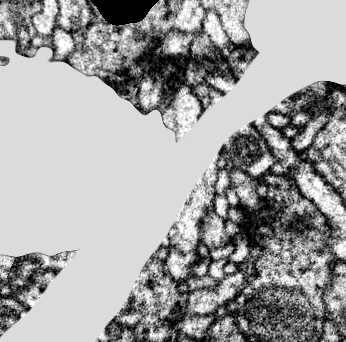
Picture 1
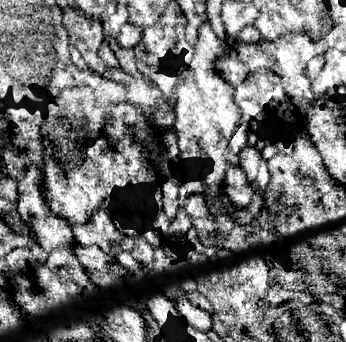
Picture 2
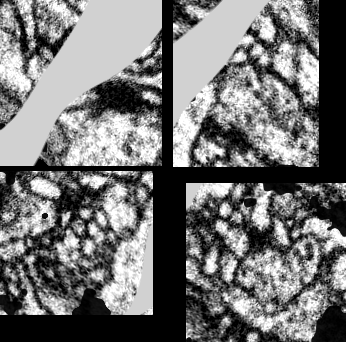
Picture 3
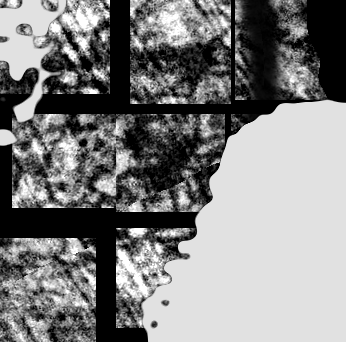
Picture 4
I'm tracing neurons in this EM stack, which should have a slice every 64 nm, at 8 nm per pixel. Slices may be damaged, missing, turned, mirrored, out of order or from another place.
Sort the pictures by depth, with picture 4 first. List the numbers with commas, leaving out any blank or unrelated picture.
4, 3, 1, 2

